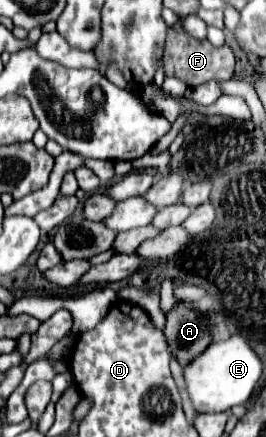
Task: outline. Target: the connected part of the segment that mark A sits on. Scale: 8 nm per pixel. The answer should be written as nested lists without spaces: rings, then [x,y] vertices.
[[[175,300],[175,306],[165,314],[163,336],[169,346],[171,356],[185,366],[193,362],[207,346],[215,342],[215,334],[219,328],[219,314],[209,308],[201,310],[189,306],[187,302]]]

